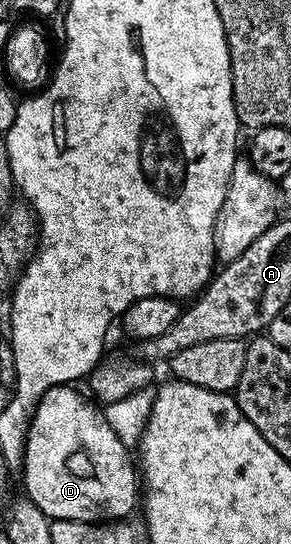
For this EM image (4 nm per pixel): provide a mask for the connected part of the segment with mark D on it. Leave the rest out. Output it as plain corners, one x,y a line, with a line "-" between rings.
72,386
51,388
50,390
46,390
46,394
42,394
42,398
36,404
32,421
28,427
28,437
26,438
26,446
24,447
24,463
22,465
24,488
28,491
25,492
27,499
32,500
34,506
38,506
38,510
45,512
52,520
81,520
83,524
123,521
125,518
128,518
128,515
130,515
135,508
136,511
138,508
138,472
134,467
133,457
132,460
128,457
129,449
118,438
118,434
114,434
114,430
110,430
103,411
101,411
87,395
84,397
82,393
75,392
76,390
77,389

